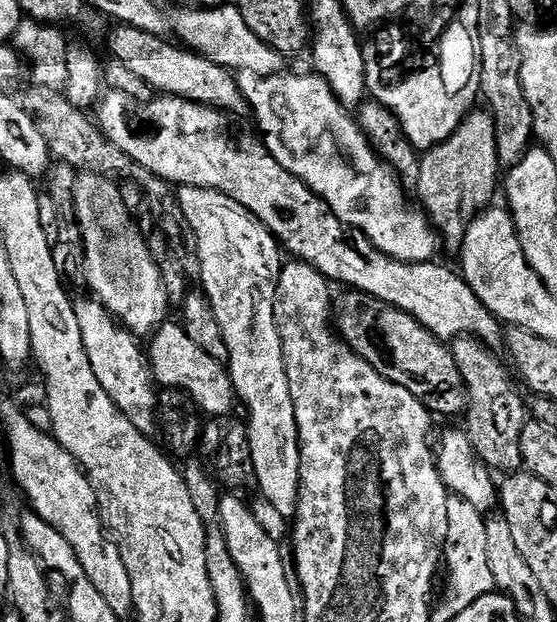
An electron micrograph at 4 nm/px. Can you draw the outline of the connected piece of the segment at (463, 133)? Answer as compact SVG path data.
M475 109L462 120L456 133L440 145L421 156L420 181L416 194L422 198L421 206L440 236L441 242L454 253L461 252L462 242L470 222L495 202L494 190L499 190L500 164L495 145L493 120L489 110Z

